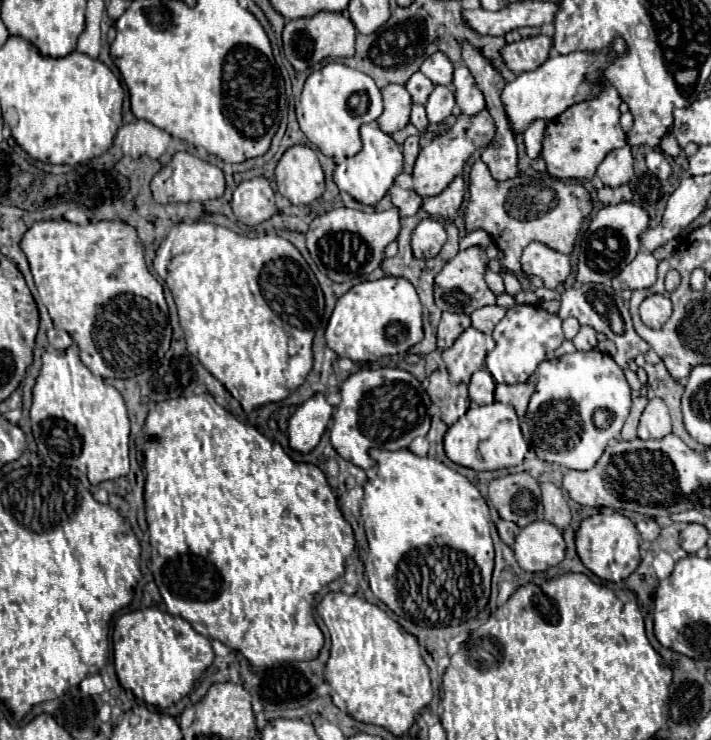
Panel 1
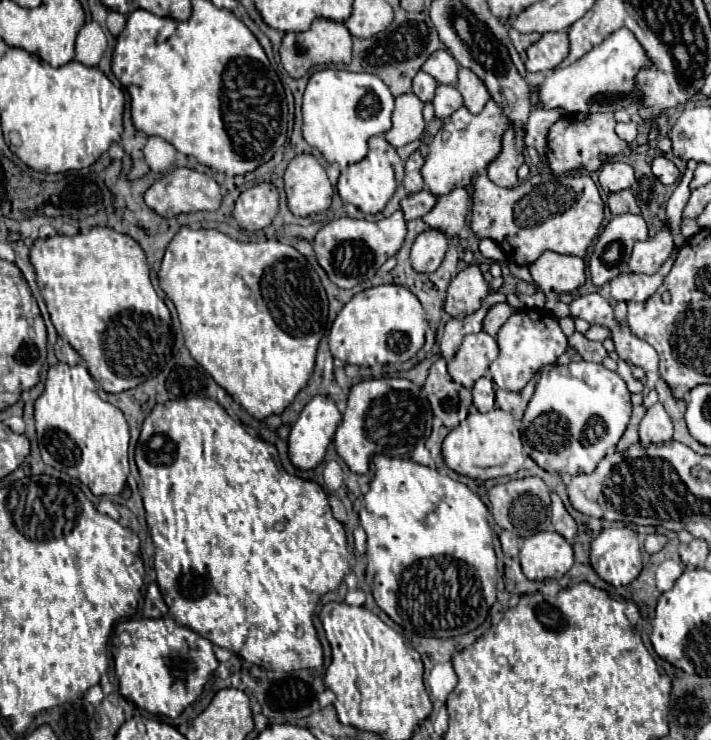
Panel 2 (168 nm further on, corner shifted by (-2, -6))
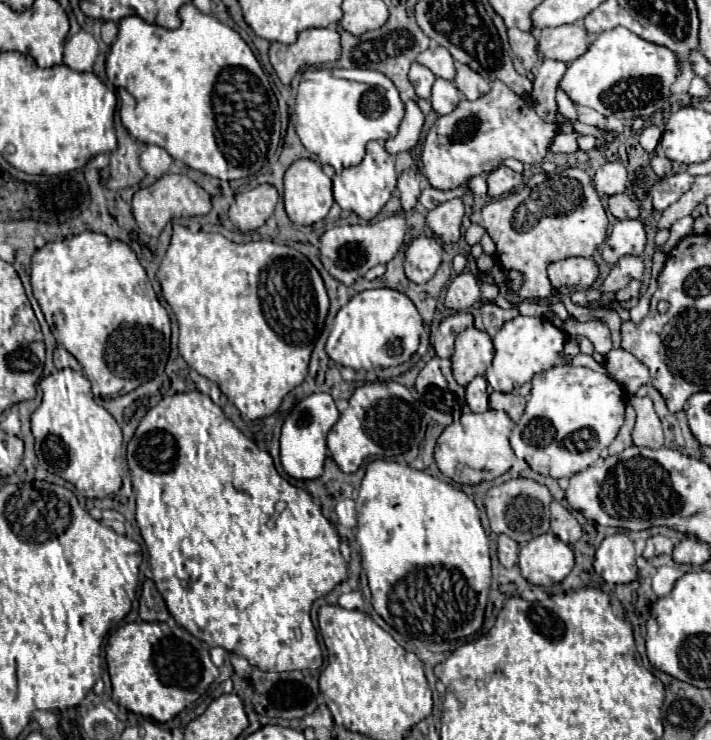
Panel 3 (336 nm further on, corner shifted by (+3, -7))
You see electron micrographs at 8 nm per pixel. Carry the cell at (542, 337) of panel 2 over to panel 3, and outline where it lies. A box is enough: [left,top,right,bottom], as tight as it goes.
[485,315,565,393]

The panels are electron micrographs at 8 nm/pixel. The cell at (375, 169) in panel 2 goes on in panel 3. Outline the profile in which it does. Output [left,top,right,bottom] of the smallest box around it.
[333,141,397,219]

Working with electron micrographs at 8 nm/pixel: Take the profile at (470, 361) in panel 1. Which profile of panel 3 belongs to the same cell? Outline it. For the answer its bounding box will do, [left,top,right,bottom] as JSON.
[451,329,493,385]

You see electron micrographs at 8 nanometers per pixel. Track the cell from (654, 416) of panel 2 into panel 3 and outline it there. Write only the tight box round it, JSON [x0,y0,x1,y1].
[629,395,663,449]

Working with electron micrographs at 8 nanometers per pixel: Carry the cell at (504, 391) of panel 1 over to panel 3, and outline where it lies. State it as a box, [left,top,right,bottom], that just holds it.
[489,393,527,421]

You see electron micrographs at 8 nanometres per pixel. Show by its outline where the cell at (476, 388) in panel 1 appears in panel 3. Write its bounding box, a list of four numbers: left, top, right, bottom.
[467,377,489,413]

